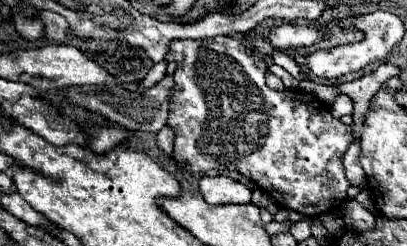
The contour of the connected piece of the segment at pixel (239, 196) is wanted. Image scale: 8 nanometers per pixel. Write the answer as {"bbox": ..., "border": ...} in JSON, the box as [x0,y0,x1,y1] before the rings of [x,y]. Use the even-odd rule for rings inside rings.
{"bbox":[200,176,250,204],"border":[[[204,176],[200,180],[200,194],[208,204],[248,204],[250,188],[228,176]]]}

